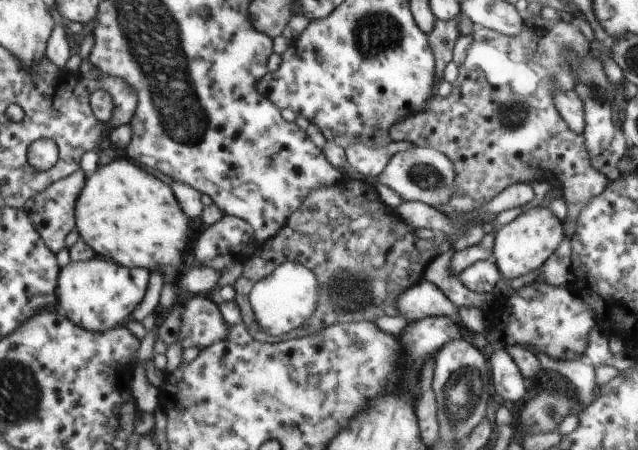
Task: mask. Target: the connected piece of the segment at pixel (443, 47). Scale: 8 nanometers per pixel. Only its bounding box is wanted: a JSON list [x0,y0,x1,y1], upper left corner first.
[429,16,459,80]

